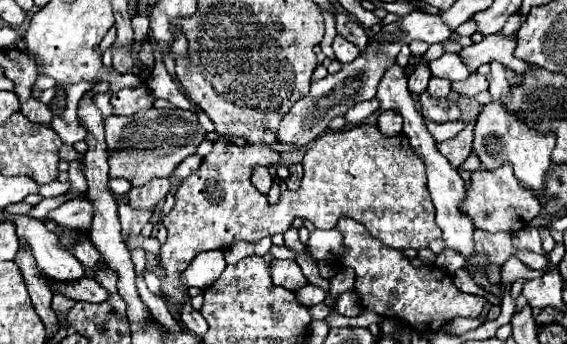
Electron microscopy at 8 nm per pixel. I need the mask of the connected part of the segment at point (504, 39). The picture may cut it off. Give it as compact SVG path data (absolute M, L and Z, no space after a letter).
M503 33L487 35L481 43L473 45L473 47L465 47L459 55L463 57L463 61L467 63L467 67L471 71L475 71L483 63L497 61L503 67L513 69L515 73L525 73L527 71L527 63L523 63L523 61L513 57L515 37L517 37L515 33L513 35L503 35Z

